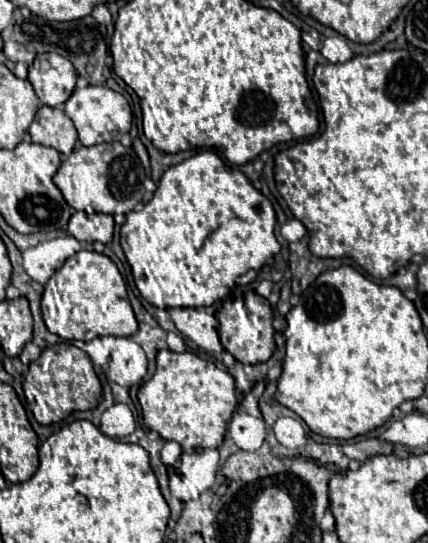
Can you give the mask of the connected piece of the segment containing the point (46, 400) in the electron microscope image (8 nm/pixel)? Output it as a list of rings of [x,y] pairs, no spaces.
[[[58,342],[54,346],[48,346],[40,354],[40,358],[30,364],[22,386],[28,400],[26,404],[40,424],[54,424],[64,420],[72,412],[92,410],[98,406],[102,394],[102,384],[94,372],[90,358],[84,350],[76,348],[70,342]]]

